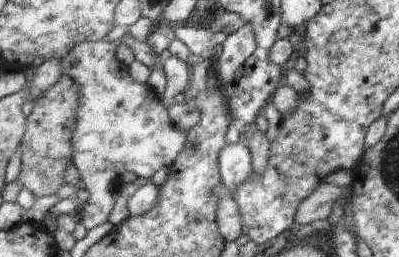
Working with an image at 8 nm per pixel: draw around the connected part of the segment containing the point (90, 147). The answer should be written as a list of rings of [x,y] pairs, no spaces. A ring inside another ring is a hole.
[[[106,40],[98,42],[79,43],[62,60],[62,73],[72,75],[76,83],[80,83],[80,109],[76,115],[76,133],[72,138],[75,152],[75,167],[79,171],[83,187],[89,193],[86,203],[80,208],[81,223],[86,229],[110,222],[115,201],[112,198],[112,183],[122,177],[122,172],[130,171],[140,179],[150,179],[162,167],[171,168],[180,153],[187,146],[187,133],[172,123],[167,107],[164,107],[161,97],[156,95],[149,85],[134,81],[130,75],[128,63],[120,59],[118,43]]]

